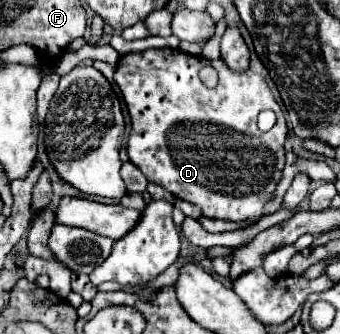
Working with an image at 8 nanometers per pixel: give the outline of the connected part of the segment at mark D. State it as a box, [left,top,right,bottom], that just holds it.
[115,48,287,222]

